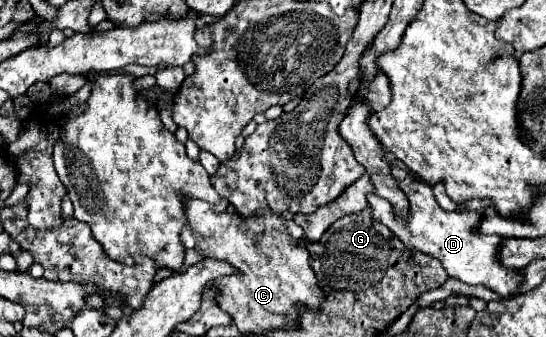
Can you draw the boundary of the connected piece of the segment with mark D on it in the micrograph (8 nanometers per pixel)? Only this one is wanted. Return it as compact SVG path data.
M392 165L392 171L400 183L400 189L408 195L410 213L406 221L396 219L388 201L372 193L368 195L368 205L374 209L376 221L384 223L408 249L416 249L436 257L450 277L456 277L468 285L484 285L494 293L498 293L500 297L512 297L518 293L524 275L518 269L510 269L500 263L500 245L504 239L500 235L478 233L478 225L482 223L484 213L468 211L468 209L458 209L454 213L448 213L436 203L432 187L426 181L422 181L412 171L398 165Z

